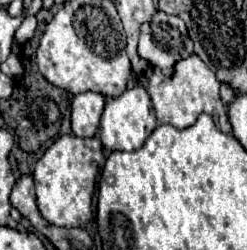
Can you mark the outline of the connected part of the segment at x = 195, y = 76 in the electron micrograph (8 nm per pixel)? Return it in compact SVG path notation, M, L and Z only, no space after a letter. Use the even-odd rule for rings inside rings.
M189 56L185 60L179 60L175 64L175 72L173 76L165 76L161 70L151 68L147 74L147 92L151 96L157 120L161 124L171 124L179 130L193 126L193 122L197 120L199 114L209 114L215 122L215 126L225 132L231 134L231 124L227 118L227 106L223 106L221 98L219 98L219 80L215 78L213 70L209 70L209 66L197 56Z

